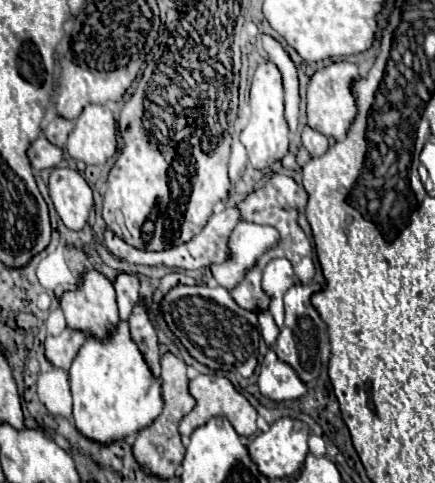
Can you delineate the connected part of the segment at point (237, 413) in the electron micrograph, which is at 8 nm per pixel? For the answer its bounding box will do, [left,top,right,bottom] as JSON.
[180,365,256,436]

